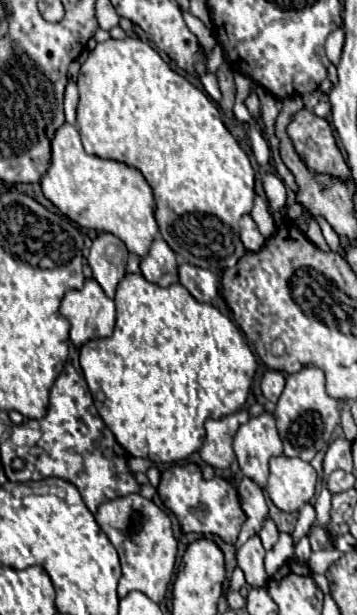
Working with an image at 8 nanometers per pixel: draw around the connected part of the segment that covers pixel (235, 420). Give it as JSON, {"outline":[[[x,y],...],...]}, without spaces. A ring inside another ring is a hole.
{"outline":[[[241,409],[233,415],[221,419],[207,419],[205,423],[205,443],[201,447],[201,457],[215,469],[227,469],[235,459],[233,453],[233,437],[241,423],[249,419],[247,411]]]}

